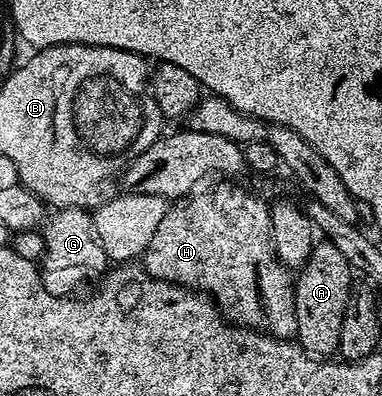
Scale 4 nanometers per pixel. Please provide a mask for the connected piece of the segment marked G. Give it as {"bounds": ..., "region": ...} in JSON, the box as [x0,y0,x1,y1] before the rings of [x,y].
{"bounds":[39,208,110,297],"region":[[[62,208],[53,211],[43,225],[44,259],[39,261],[44,289],[55,296],[71,297],[91,280],[99,281],[109,271],[110,261],[98,238],[95,215],[86,208]]]}

